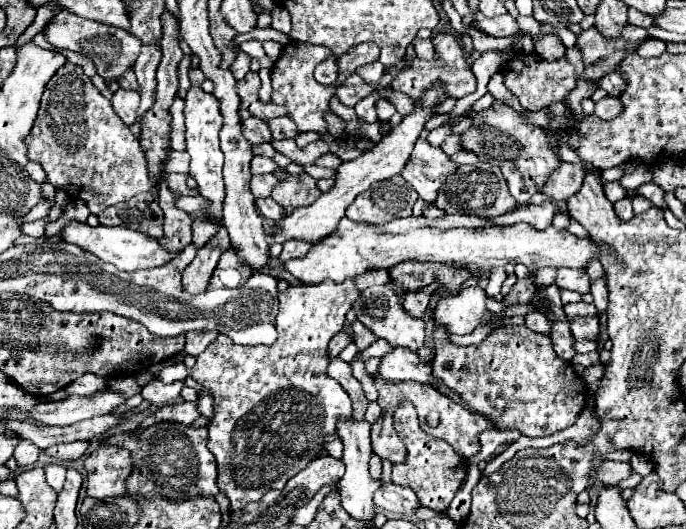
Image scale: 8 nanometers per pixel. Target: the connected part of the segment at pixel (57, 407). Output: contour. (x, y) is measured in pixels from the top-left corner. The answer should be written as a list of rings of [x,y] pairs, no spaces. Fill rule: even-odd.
[[[103,391],[95,397],[67,397],[57,403],[39,403],[33,411],[27,413],[29,419],[41,425],[73,425],[81,419],[91,419],[95,415],[111,413],[125,399],[119,393]]]

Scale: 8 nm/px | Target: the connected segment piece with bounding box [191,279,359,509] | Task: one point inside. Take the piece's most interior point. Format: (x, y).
(273, 404)

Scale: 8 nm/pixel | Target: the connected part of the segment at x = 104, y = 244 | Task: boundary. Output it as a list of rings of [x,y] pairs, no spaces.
[[[71,221],[61,229],[61,239],[65,243],[79,245],[83,251],[99,257],[103,263],[115,265],[119,271],[137,271],[137,269],[151,269],[161,267],[163,263],[169,263],[177,253],[171,253],[163,249],[155,239],[141,235],[139,231],[133,231],[129,227],[89,227],[77,221]]]

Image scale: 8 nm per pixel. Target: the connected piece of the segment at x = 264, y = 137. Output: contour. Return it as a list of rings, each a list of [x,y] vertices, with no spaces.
[[[257,117],[243,121],[243,131],[245,131],[243,135],[247,137],[247,141],[251,141],[253,145],[259,145],[259,143],[265,143],[271,139],[271,131],[269,131],[267,121],[257,119]]]

